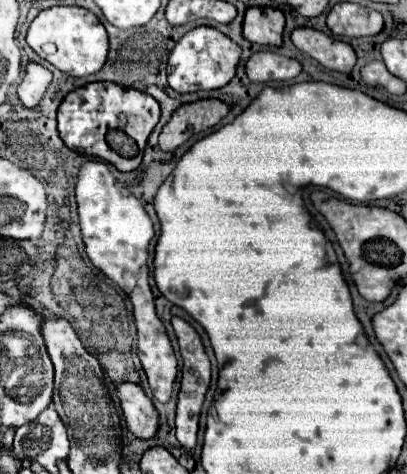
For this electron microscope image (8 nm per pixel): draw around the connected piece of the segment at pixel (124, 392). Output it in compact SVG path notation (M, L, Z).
M123 382L117 386L117 398L127 430L141 440L153 438L159 428L159 414L143 388L139 384Z

